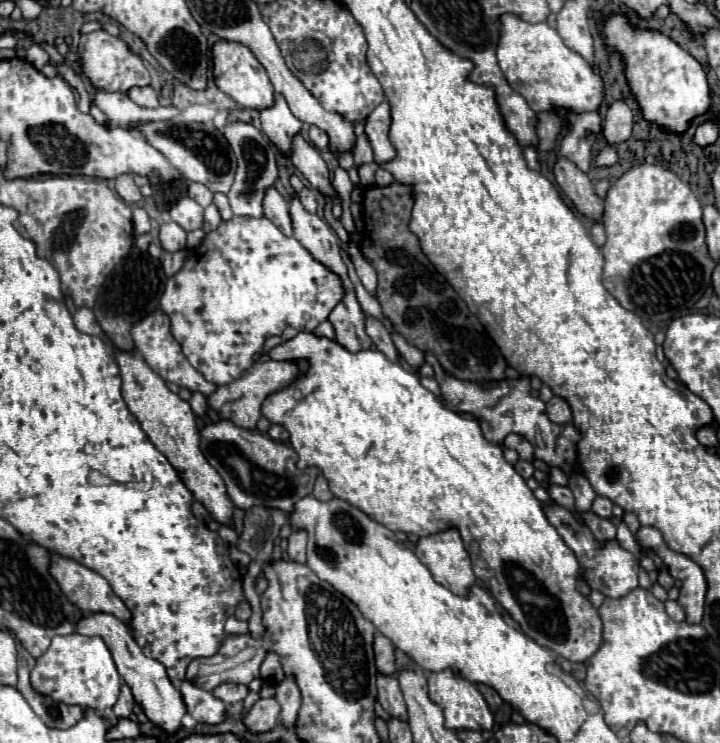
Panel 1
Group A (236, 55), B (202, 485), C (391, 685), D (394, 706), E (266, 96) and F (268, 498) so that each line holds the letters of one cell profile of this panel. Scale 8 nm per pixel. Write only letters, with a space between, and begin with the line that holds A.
A E
B
C D
F

